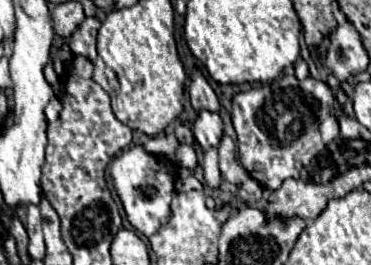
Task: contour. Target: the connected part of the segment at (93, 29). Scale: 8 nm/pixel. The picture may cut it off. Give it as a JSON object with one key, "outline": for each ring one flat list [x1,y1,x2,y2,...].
{"outline":[[86,17,78,29,70,35,68,43,74,55,86,55,86,59,96,59,96,35,98,35,100,19,98,17]]}

